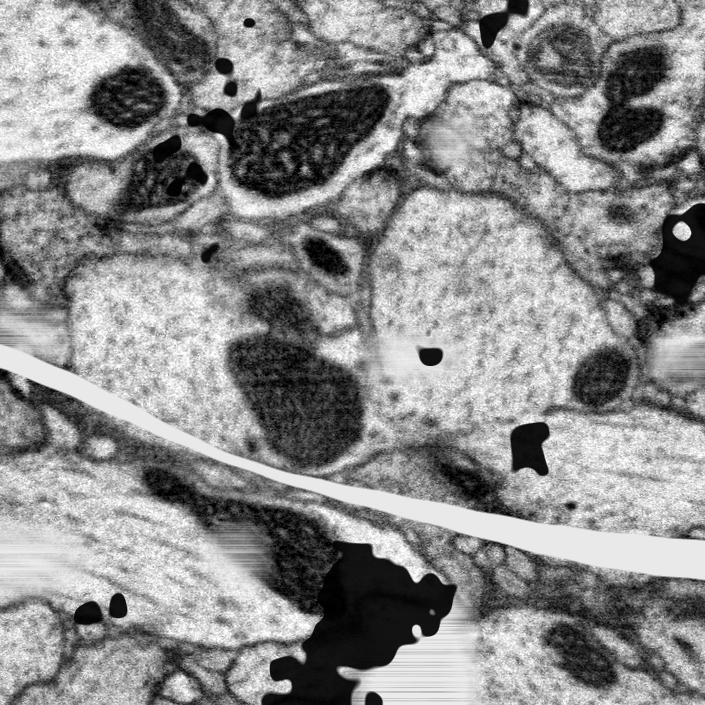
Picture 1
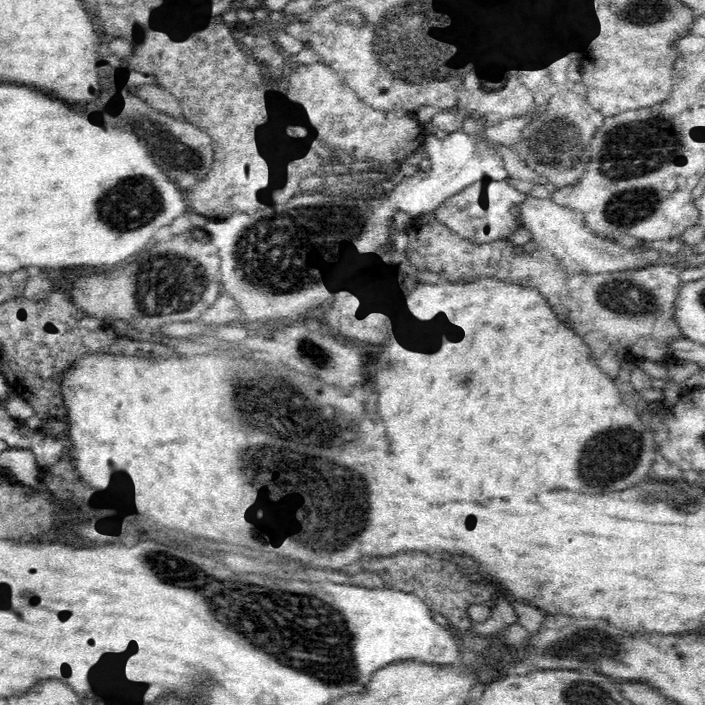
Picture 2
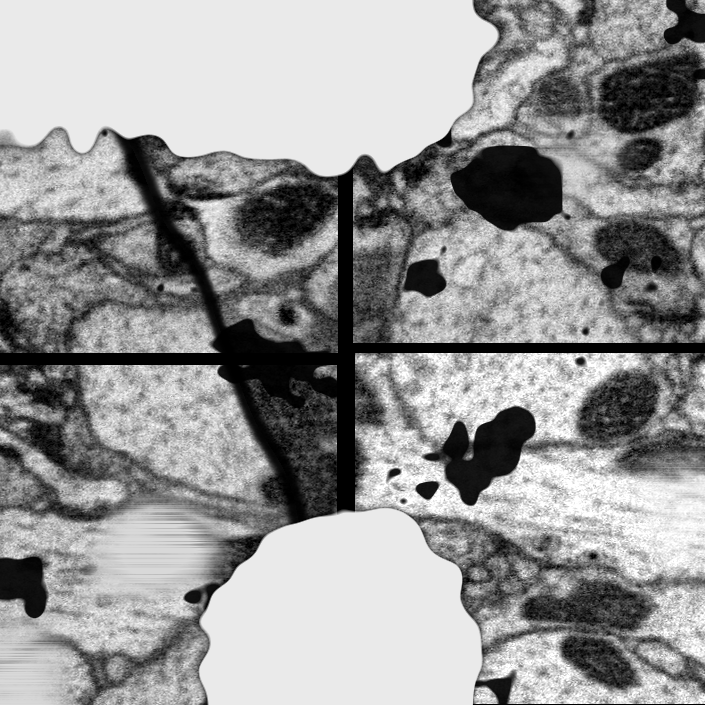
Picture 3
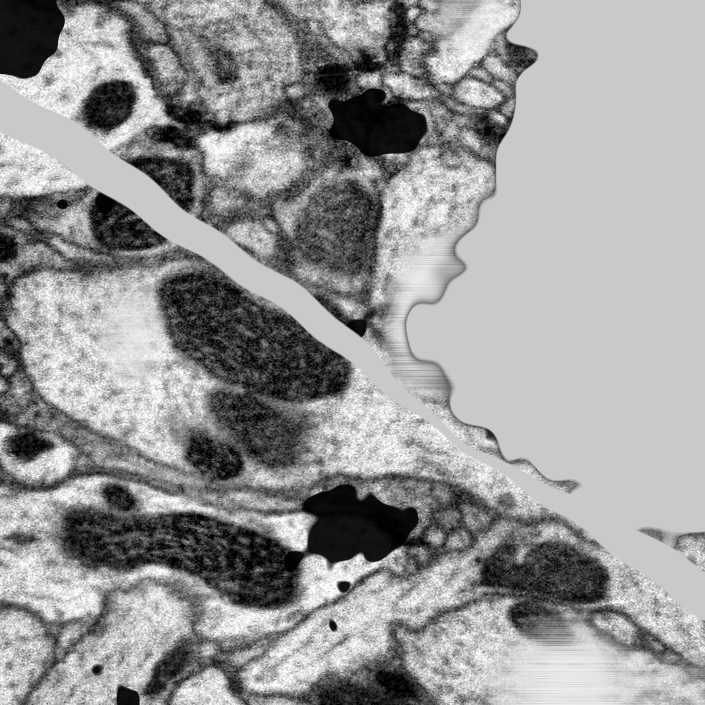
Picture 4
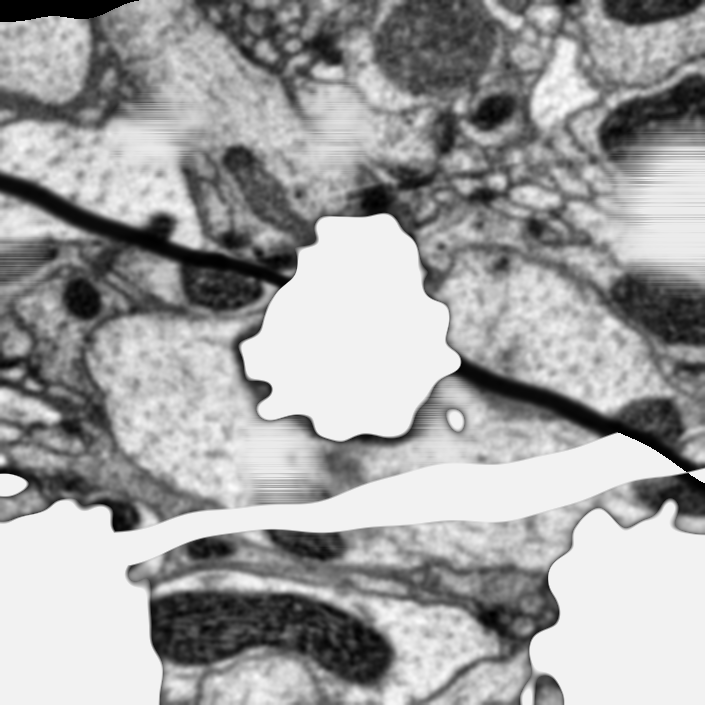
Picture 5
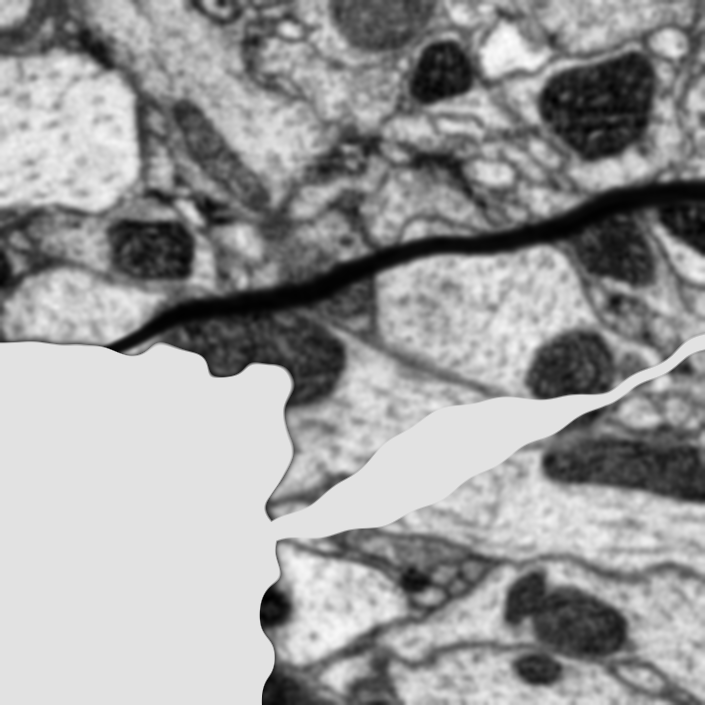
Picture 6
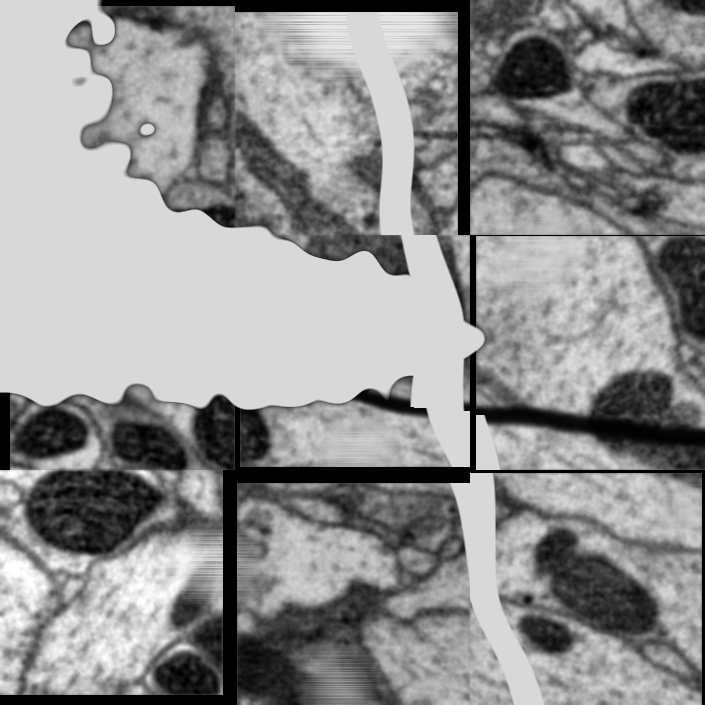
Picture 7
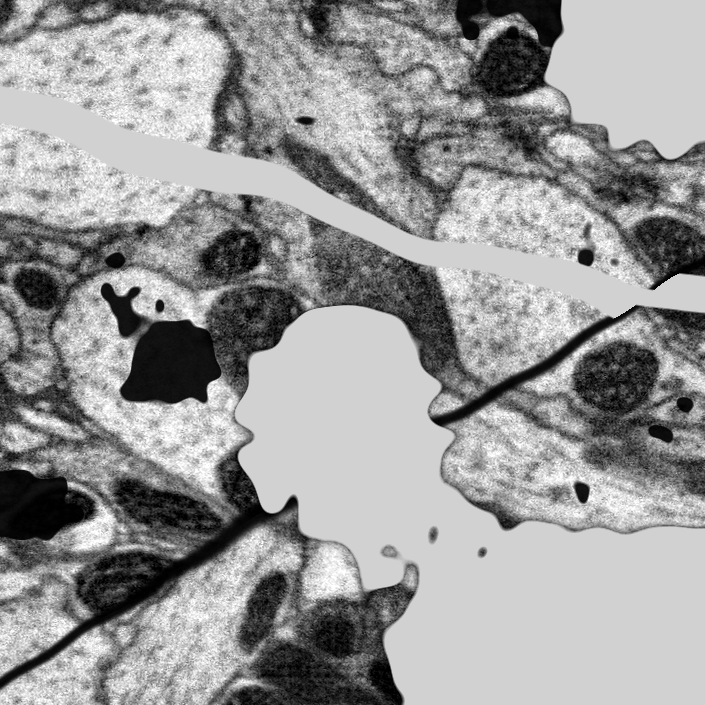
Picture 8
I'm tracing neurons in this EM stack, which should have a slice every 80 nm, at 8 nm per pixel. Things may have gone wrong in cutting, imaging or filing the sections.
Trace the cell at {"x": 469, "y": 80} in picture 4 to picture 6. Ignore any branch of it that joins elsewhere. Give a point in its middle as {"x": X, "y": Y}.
{"x": 496, "y": 175}

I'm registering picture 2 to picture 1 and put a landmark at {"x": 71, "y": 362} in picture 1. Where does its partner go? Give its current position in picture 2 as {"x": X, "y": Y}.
{"x": 78, "y": 469}

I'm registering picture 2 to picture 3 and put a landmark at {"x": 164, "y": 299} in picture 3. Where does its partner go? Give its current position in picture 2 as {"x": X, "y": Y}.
{"x": 147, "y": 338}

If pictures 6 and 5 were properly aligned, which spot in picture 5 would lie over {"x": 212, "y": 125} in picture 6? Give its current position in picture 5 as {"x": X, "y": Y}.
{"x": 268, "y": 175}

